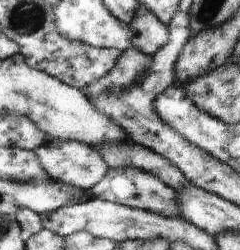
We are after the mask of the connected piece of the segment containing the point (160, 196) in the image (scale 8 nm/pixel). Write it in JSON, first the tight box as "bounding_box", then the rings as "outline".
{"bounding_box":[90,167,180,217],"outline":[[[109,167],[107,175],[90,192],[95,198],[143,209],[144,211],[150,211],[150,213],[156,213],[156,215],[162,215],[162,217],[180,217],[178,215],[176,190],[160,181],[160,178],[154,177],[146,171],[140,171],[136,167],[118,167],[118,169]]]}

